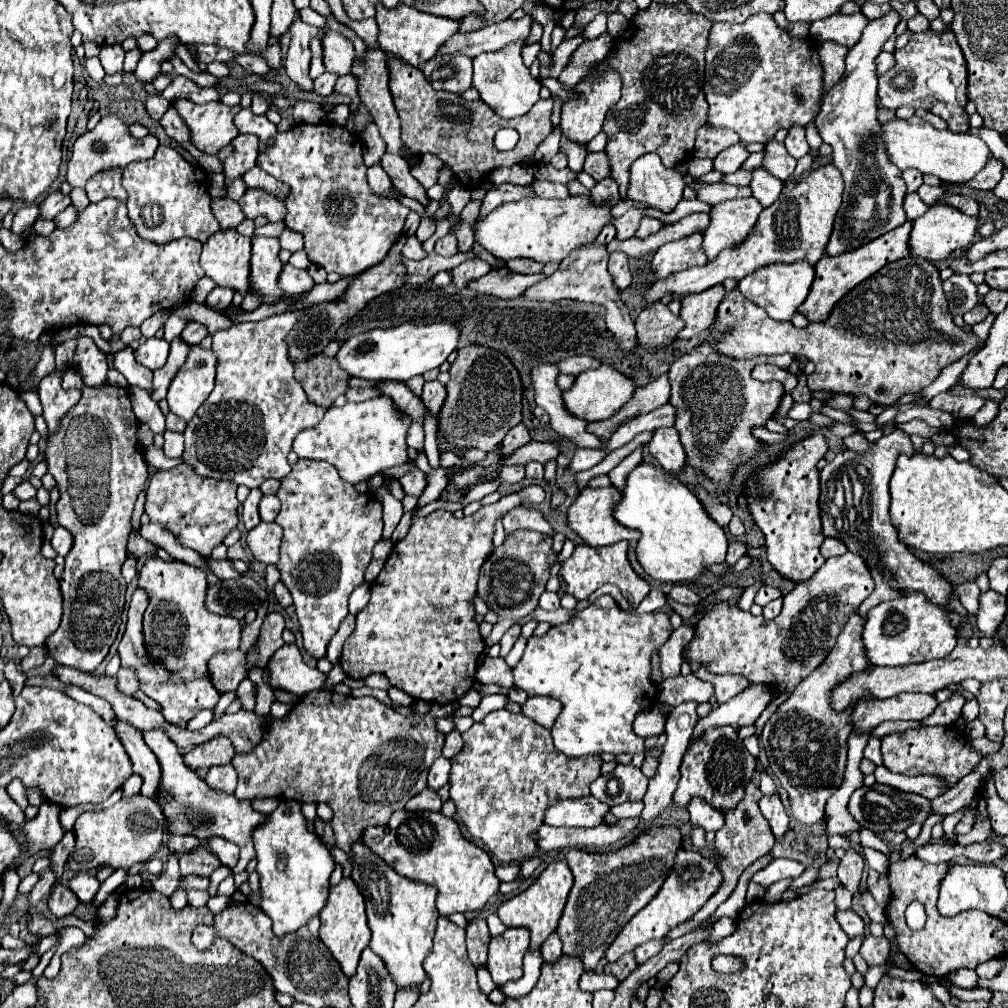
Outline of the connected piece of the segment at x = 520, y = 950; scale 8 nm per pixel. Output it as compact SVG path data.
M507 928L501 936L495 936L489 944L487 970L493 982L499 986L523 976L523 958L529 950L529 936L525 928Z

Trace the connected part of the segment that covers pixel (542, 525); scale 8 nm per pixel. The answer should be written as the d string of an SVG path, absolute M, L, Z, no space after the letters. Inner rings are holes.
M517 506L503 516L503 528L505 528L507 536L521 528L531 528L531 530L537 530L537 532L543 532L549 536L555 534L553 528L549 526L549 522L545 522L545 518L541 516L541 512L537 512L535 508L523 508L523 506Z

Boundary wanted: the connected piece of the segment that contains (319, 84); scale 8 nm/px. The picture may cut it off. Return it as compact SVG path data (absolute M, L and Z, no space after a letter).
M323 72L319 78L315 78L313 90L317 94L321 94L321 96L329 96L333 92L333 88L335 88L335 82L337 82L337 76L333 72Z

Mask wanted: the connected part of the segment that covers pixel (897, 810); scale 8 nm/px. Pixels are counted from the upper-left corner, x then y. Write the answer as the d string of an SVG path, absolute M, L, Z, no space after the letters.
M875 786L875 788L859 788L853 792L851 800L849 800L849 812L851 816L861 824L867 826L869 830L873 830L875 834L883 834L887 830L897 830L903 832L907 830L911 824L923 824L929 816L931 816L931 800L925 796L917 796L913 792L903 792L897 788L889 788L889 786Z

